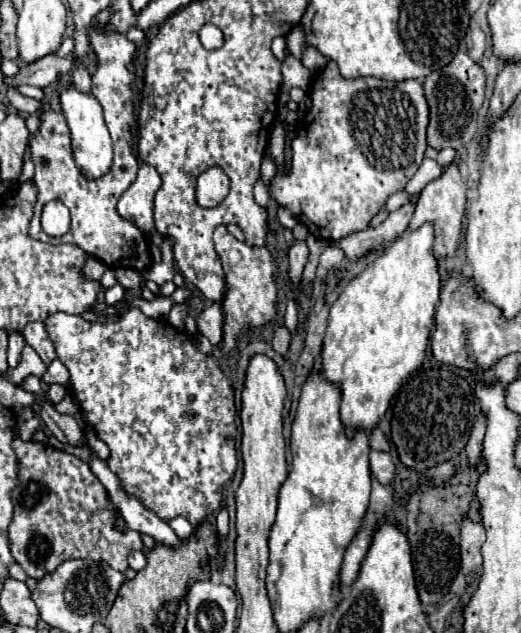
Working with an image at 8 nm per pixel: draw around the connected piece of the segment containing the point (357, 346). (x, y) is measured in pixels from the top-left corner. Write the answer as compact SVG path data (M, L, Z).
M434 225L406 229L338 295L324 337L322 373L342 385L340 415L348 435L356 429L370 431L384 417L400 385L422 365L440 301L438 295L440 273L434 257Z

